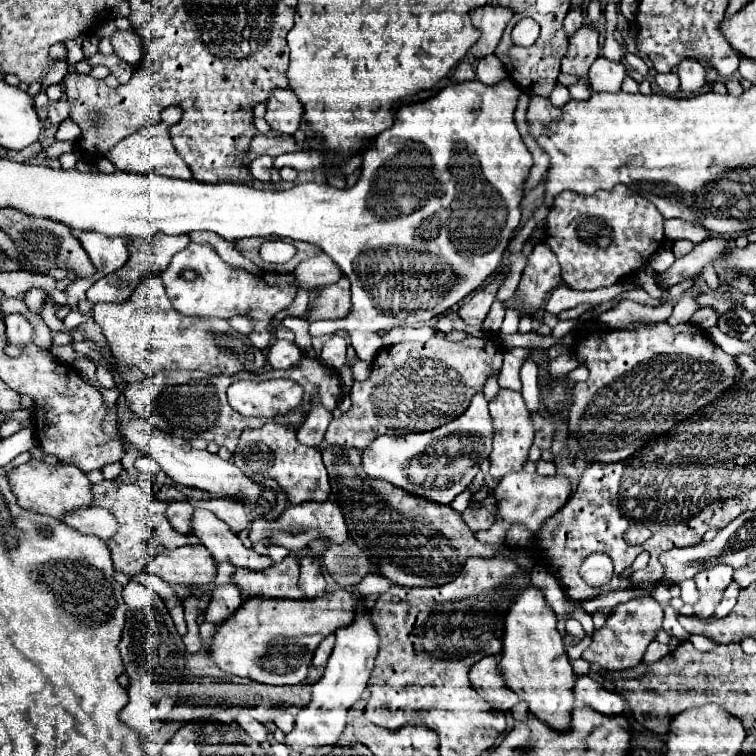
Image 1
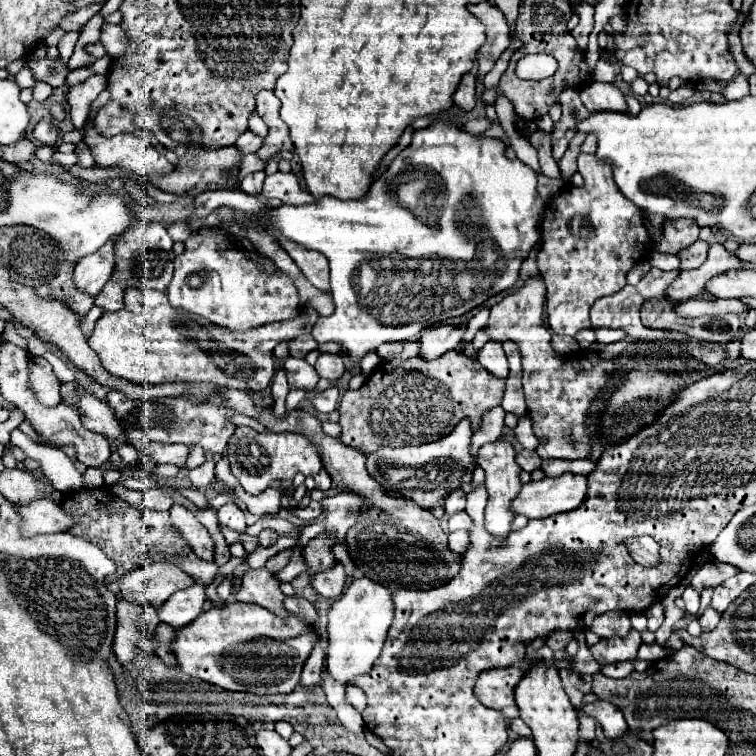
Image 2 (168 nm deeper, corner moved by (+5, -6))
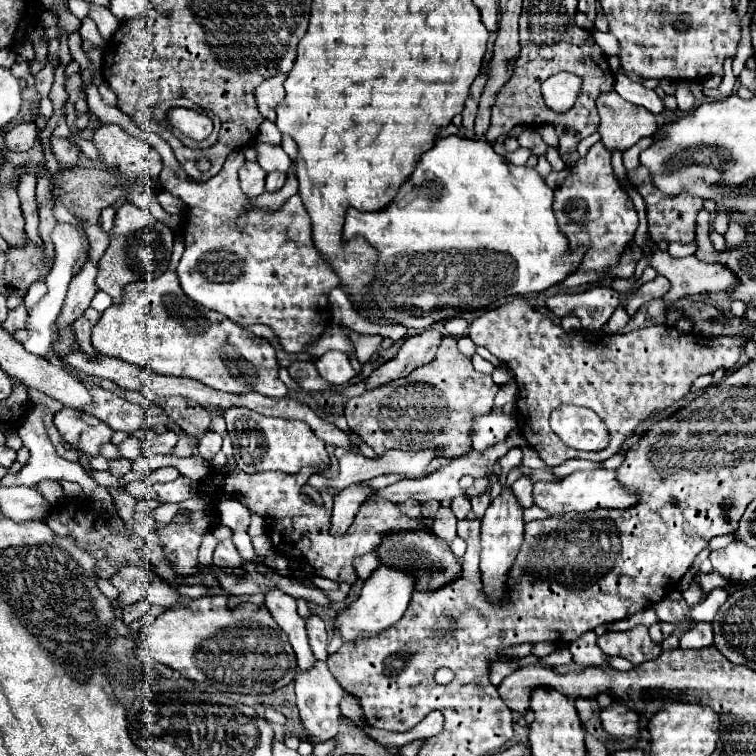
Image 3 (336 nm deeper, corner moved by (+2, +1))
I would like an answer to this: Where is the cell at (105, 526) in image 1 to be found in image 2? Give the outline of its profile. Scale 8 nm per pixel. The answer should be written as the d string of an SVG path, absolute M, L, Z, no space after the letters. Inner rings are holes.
M34 500L34 504L16 508L22 516L22 534L34 536L34 534L56 534L56 532L68 532L76 520L62 510L58 502L52 500Z

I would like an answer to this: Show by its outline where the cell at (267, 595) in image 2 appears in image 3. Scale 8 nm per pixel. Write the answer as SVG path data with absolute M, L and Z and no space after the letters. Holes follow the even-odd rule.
M273 589L265 593L265 605L271 611L277 625L287 633L289 643L297 657L297 667L301 671L309 671L315 665L315 657L311 653L309 641L307 641L307 629L305 621L297 615L297 603L293 597L281 593L279 589Z

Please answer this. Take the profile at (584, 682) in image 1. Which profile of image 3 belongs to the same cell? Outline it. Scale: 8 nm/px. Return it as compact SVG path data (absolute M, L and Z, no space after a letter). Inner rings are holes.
M613 701L601 711L601 721L607 733L615 737L639 737L639 715L629 711L623 701Z

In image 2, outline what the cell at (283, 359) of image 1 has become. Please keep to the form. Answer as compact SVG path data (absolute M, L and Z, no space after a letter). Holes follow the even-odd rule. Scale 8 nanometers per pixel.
M286 356L282 360L282 370L288 376L288 384L290 388L306 388L306 390L314 390L316 382L318 382L318 374L316 370L304 360L304 358L294 358L294 356Z

